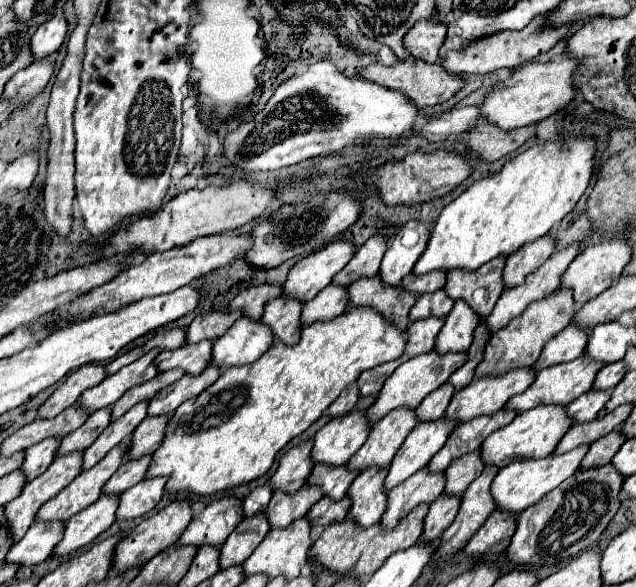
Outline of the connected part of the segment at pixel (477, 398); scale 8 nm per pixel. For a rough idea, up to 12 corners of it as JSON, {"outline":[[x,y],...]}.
{"outline":[[517,368],[473,380],[453,394],[445,418],[463,424],[501,410],[535,374]]}

